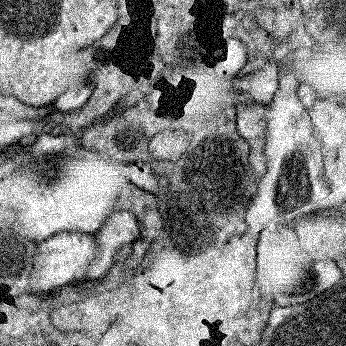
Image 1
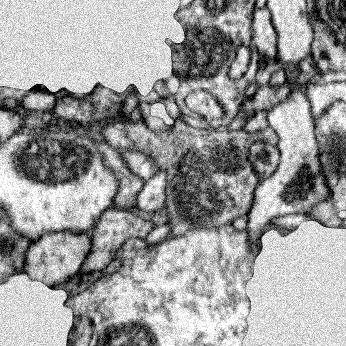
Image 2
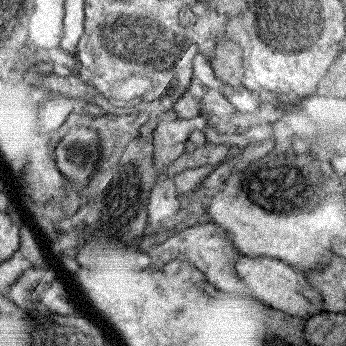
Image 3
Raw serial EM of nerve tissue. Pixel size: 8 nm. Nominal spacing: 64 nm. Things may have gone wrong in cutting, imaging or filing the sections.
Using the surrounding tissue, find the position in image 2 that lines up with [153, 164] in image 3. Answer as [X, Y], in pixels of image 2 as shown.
[171, 148]

